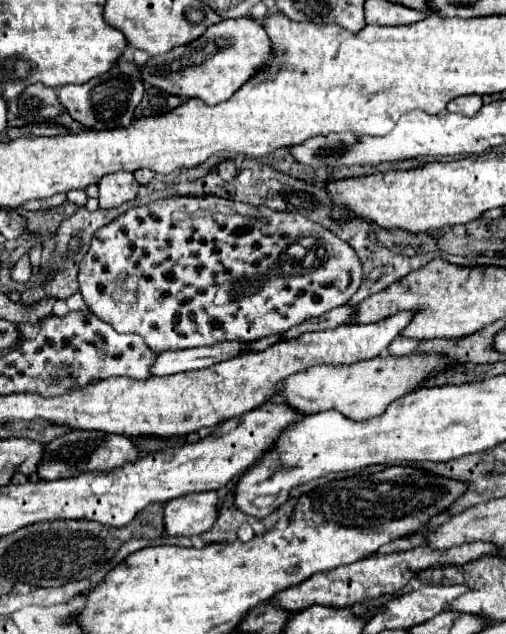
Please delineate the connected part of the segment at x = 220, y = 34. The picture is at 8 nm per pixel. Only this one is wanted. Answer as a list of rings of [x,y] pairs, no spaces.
[[[244,16],[222,20],[210,26],[198,40],[182,48],[174,48],[174,52],[150,58],[140,68],[140,78],[182,98],[200,98],[206,104],[220,104],[242,88],[242,84],[246,84],[252,76],[272,64],[274,58],[274,48],[264,24],[256,18]]]

